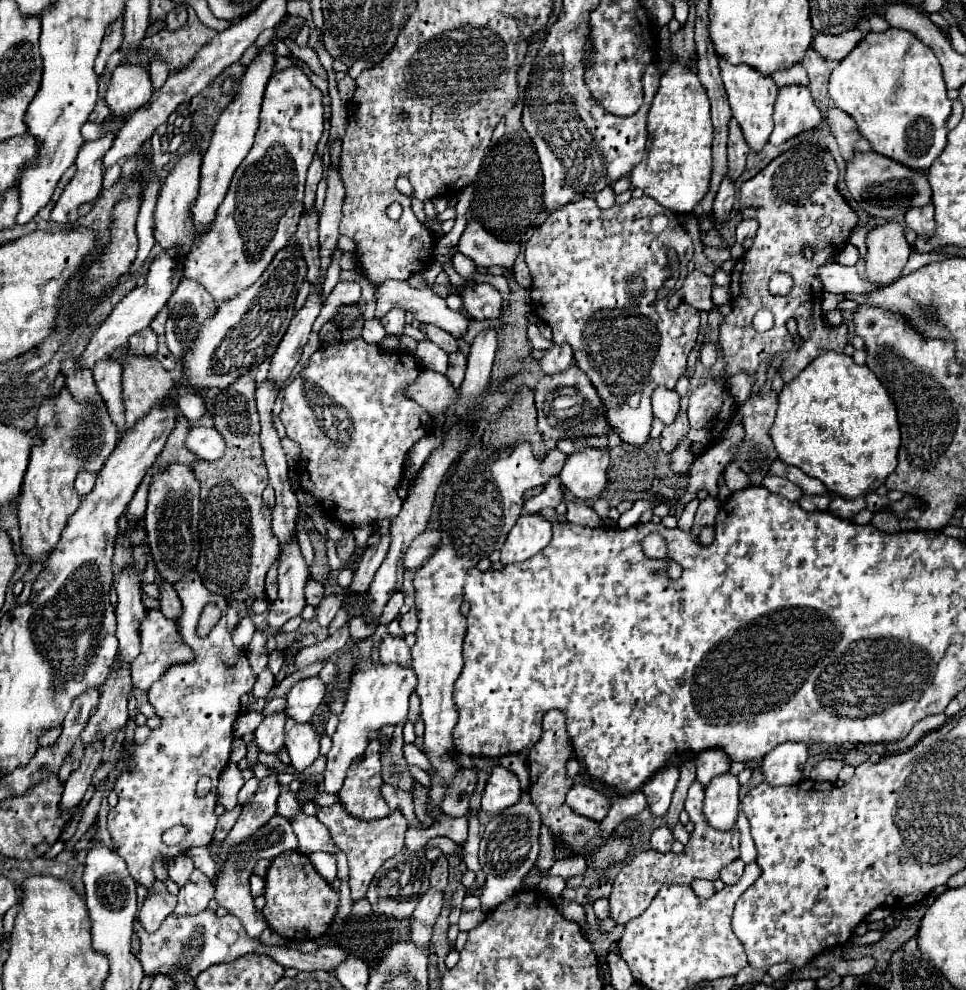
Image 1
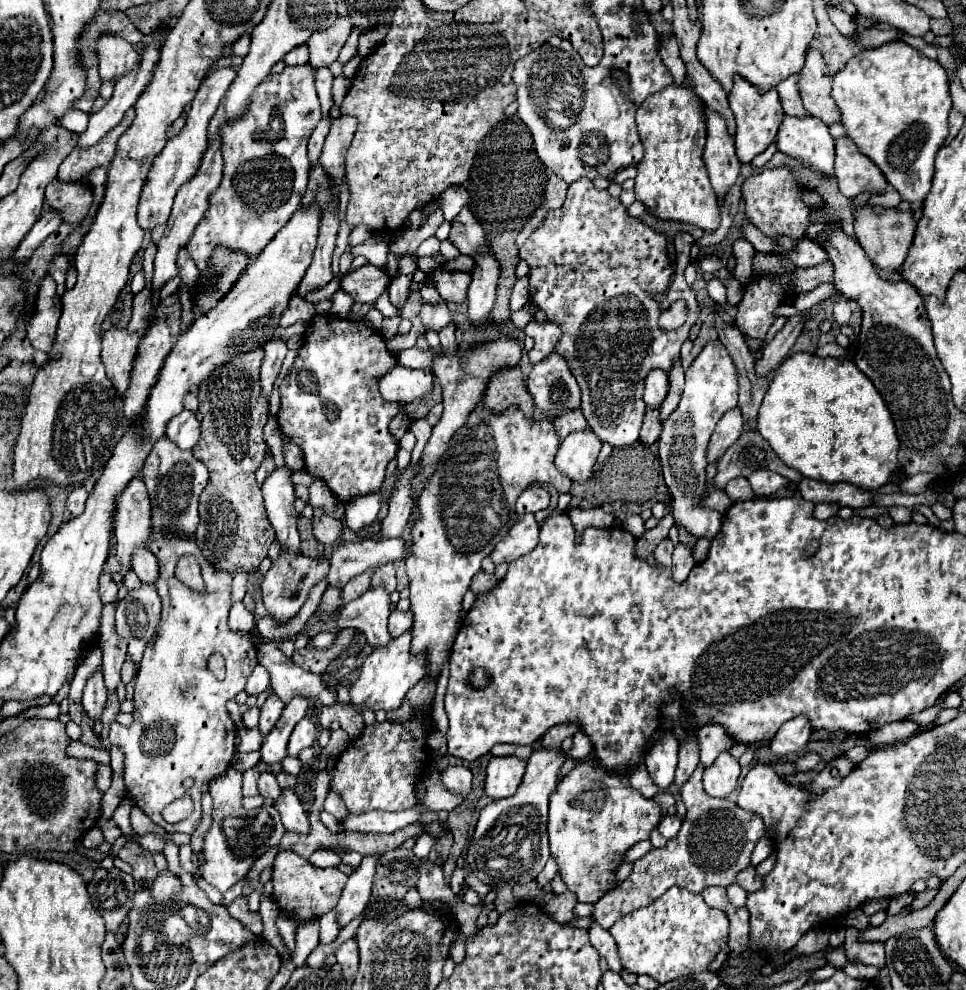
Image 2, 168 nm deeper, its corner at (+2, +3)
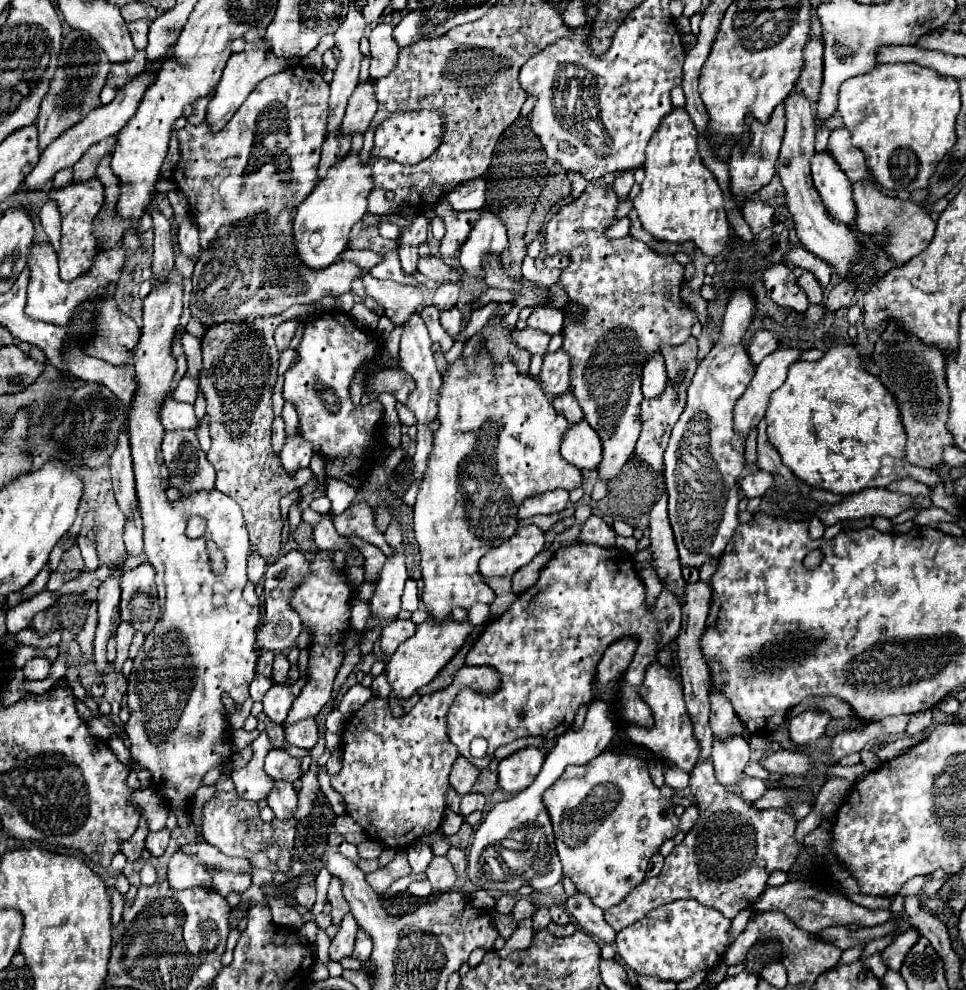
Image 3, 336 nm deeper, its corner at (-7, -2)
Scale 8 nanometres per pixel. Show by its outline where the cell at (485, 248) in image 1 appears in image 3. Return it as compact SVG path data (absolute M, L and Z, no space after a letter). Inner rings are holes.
M441 199L441 203L435 203L435 205L425 205L421 209L421 213L427 219L433 219L433 215L443 219L443 223L447 227L447 233L445 233L445 237L441 241L441 249L439 249L443 257L451 257L455 251L461 249L461 245L465 243L469 231L477 223L477 217L481 215L481 211L467 211L467 213L453 211L449 207L447 199Z

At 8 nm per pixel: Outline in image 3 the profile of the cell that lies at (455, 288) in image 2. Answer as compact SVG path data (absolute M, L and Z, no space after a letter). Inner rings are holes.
M427 255L427 257L419 257L419 263L417 263L417 269L429 277L429 279L435 279L437 283L445 283L445 281L459 281L459 273L449 269L439 257L435 255Z

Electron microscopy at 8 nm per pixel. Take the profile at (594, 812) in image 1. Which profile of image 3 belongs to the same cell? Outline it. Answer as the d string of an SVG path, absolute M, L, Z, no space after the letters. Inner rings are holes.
M603 751L585 765L567 767L561 779L557 779L557 783L545 791L543 803L553 823L553 835L563 873L571 877L577 891L589 895L601 909L611 909L623 901L625 895L645 879L649 859L667 839L673 839L679 833L679 817L675 815L671 797L673 789L667 785L655 787L649 777L647 763L633 755Z

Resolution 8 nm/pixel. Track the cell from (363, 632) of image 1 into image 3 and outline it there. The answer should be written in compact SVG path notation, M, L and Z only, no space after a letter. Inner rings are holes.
M299 679L293 685L277 685L277 683L273 683L273 687L265 693L265 699L263 699L265 715L271 721L283 725L291 705L293 705L295 697L299 695L299 691L303 689L303 685L305 685L305 679Z

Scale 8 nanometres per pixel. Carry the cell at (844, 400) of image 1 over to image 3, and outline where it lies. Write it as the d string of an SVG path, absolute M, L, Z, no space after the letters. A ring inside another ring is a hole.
M833 341L833 345L823 353L819 361L795 361L789 367L785 383L773 391L771 403L765 413L769 443L779 453L781 461L807 485L815 489L825 489L839 495L851 495L869 487L887 487L891 481L913 477L925 485L935 485L941 477L933 469L913 467L905 459L907 435L901 423L899 407L885 391L881 379L871 375L861 361L859 351L843 341Z

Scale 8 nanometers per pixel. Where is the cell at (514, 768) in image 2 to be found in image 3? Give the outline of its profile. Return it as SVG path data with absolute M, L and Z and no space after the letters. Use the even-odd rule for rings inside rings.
M525 747L499 761L499 785L503 787L503 791L519 793L527 789L537 777L537 771L541 769L545 755L545 749Z

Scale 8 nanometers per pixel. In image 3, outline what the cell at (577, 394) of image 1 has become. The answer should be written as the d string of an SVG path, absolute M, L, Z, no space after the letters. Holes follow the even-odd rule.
M563 349L543 355L539 381L549 397L557 397L569 391L569 355L565 355Z

